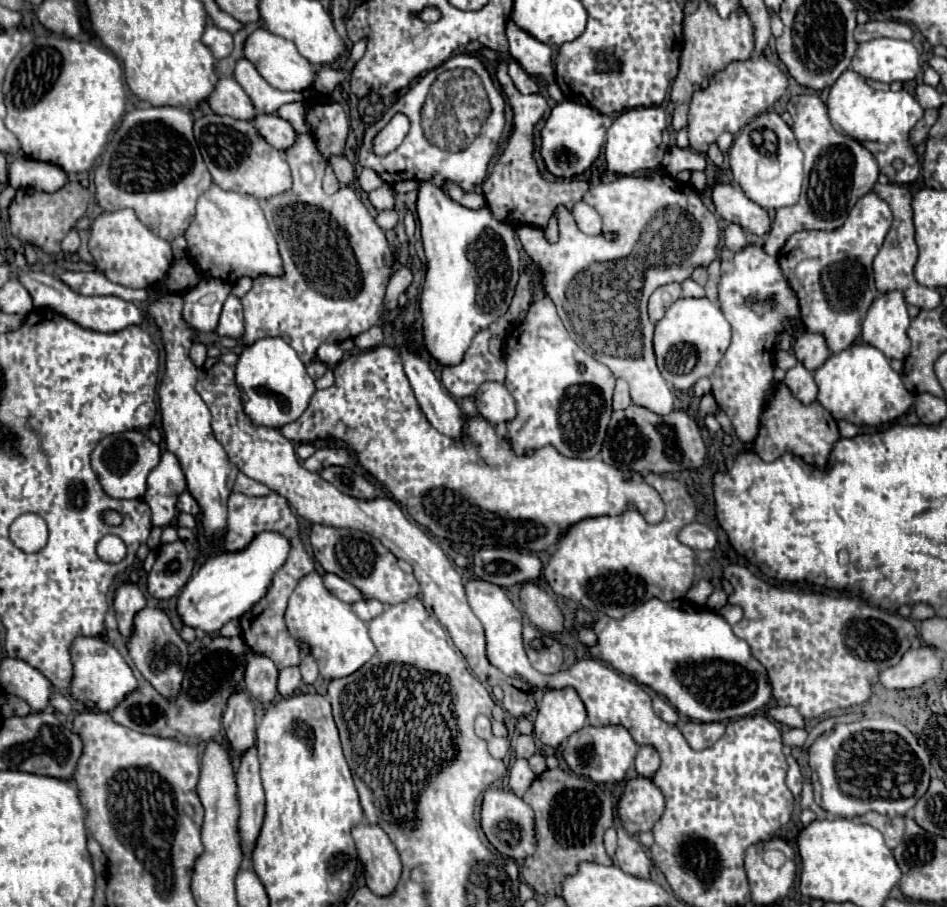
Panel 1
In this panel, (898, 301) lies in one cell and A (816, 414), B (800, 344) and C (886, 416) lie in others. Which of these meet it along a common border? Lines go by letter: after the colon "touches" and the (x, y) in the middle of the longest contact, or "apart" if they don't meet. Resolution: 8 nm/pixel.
A: apart
B: apart
C: touches (876, 347)

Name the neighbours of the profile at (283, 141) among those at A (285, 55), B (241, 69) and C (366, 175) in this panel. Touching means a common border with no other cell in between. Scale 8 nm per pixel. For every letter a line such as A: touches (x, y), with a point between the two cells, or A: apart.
A: apart
B: touches (267, 113)
C: apart

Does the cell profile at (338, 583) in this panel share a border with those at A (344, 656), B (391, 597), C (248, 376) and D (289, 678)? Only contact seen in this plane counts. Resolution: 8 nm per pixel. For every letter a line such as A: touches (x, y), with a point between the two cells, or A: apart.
A: touches (333, 593)
B: touches (346, 581)
C: apart
D: apart

